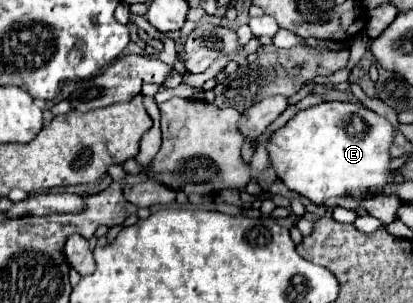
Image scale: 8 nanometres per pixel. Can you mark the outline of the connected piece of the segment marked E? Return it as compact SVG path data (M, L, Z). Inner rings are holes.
M326 101L326 103L320 103L320 105L314 105L314 107L310 107L310 109L300 111L294 119L290 119L284 127L280 127L280 129L274 133L274 137L268 141L268 153L270 153L270 163L272 163L272 167L276 169L278 177L282 179L282 183L284 183L290 191L296 191L298 195L310 199L314 205L324 205L324 201L330 199L330 197L358 197L358 199L364 199L364 197L368 197L368 195L382 193L382 189L384 189L386 183L388 183L388 177L392 175L392 171L388 169L388 165L390 165L390 159L392 159L392 157L390 157L390 147L392 147L392 143L394 143L394 135L396 135L396 131L394 131L394 127L390 125L390 121L386 121L386 119L380 117L378 113L366 109L364 105L356 105L356 103L328 103L328 101Z

